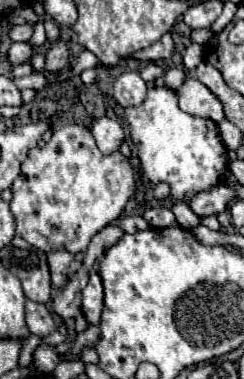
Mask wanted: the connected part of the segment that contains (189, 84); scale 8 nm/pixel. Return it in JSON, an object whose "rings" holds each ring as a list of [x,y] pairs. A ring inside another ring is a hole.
{"rings":[[[186,78],[180,88],[174,90],[178,96],[178,106],[200,118],[210,118],[214,122],[224,120],[224,110],[222,104],[214,98],[214,94],[196,78]]]}

